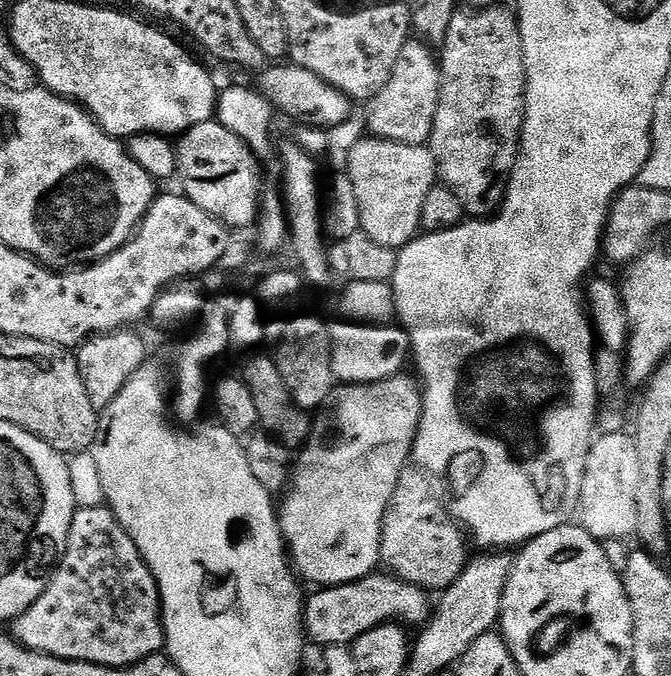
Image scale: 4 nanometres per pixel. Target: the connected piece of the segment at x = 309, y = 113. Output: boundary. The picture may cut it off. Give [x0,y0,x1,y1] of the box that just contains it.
[258,62,354,130]

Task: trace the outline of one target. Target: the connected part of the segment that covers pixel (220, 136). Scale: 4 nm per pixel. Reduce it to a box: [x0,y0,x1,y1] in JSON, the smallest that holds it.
[175,119,262,228]

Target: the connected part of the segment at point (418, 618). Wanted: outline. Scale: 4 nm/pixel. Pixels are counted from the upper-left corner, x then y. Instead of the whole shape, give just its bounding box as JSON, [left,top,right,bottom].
[302,574,430,646]

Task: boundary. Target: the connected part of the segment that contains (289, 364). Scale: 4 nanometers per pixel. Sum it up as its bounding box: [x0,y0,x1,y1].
[274,316,334,410]

